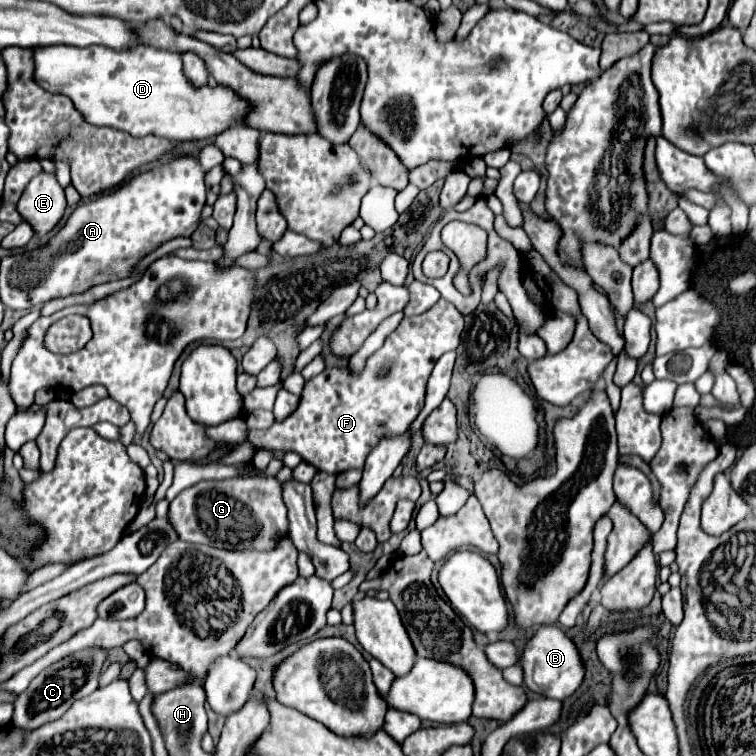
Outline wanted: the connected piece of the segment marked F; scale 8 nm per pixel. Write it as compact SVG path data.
M441 298L431 310L419 316L403 318L397 330L387 336L383 348L379 348L373 356L367 358L367 366L359 376L353 376L347 368L329 368L305 382L299 408L283 422L275 422L269 430L251 430L249 442L253 444L253 448L275 448L283 452L293 450L301 454L303 460L315 466L319 472L327 472L333 476L343 474L347 470L363 470L365 456L369 456L369 450L373 450L381 438L401 436L401 432L407 432L411 422L419 416L425 404L425 386L431 376L431 370L445 352L455 350L459 346L461 332L463 314L457 312L453 304Z

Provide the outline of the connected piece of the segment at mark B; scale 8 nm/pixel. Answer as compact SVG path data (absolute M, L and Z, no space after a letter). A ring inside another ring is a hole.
M541 626L539 630L535 630L531 640L523 648L521 664L525 670L527 688L547 698L565 700L573 696L585 680L585 664L579 648L557 626Z

